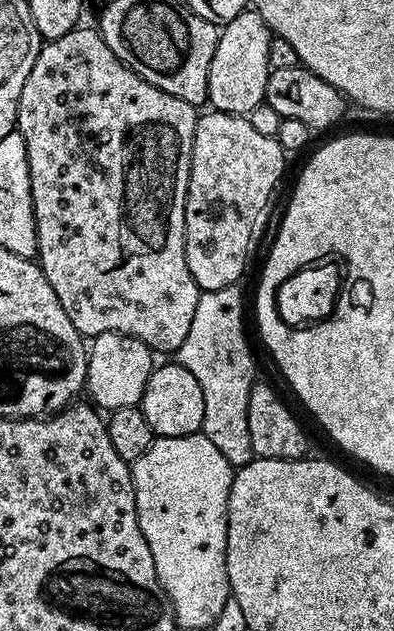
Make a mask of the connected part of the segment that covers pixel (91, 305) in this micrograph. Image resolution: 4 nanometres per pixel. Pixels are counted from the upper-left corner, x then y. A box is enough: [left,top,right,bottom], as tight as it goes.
[17,26,201,353]

